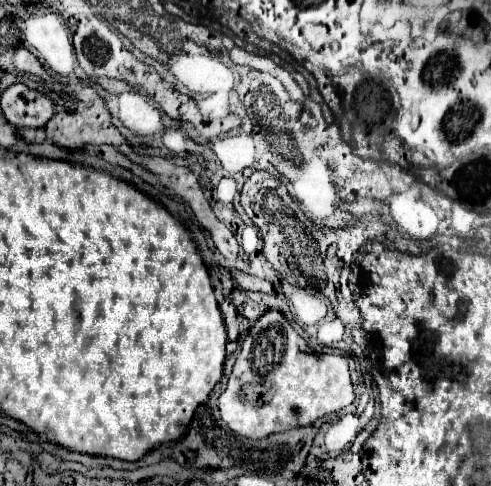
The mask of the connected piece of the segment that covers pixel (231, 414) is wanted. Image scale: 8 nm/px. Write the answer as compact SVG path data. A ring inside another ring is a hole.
M268 310L250 328L226 390L218 398L222 420L238 434L264 438L346 408L354 400L348 362L336 354L316 354L278 310Z

